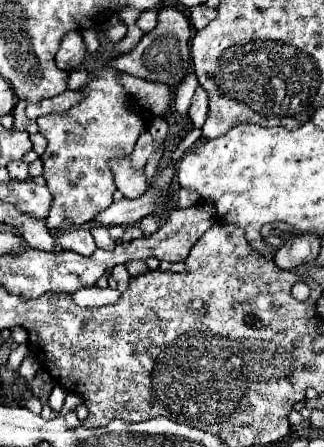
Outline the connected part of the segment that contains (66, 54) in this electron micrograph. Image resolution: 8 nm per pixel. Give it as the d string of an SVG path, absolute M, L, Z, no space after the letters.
M70 31L64 35L60 49L56 53L56 67L62 71L76 71L86 57L86 45L78 31Z

